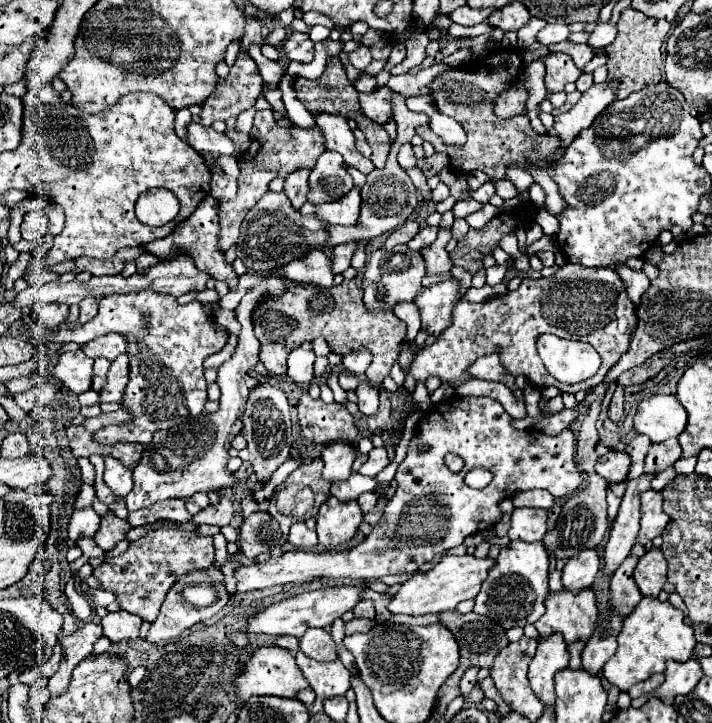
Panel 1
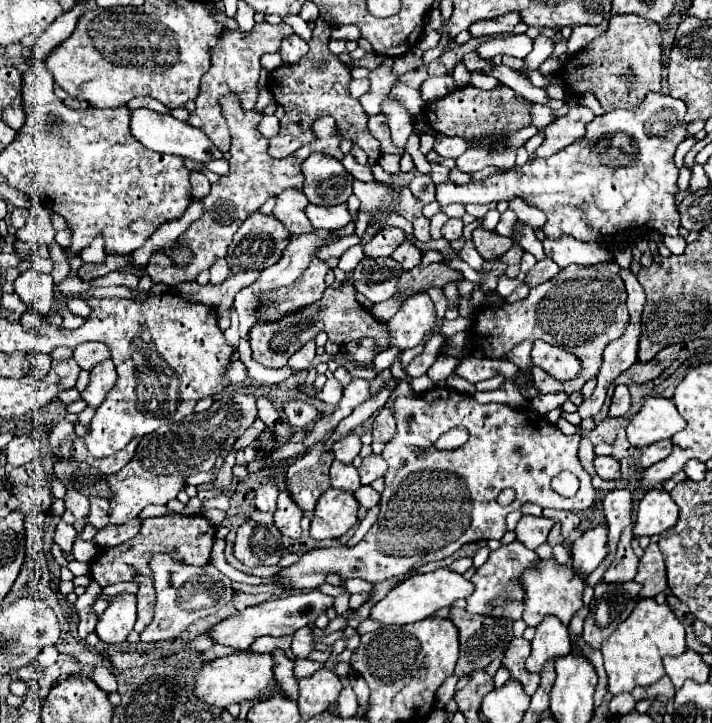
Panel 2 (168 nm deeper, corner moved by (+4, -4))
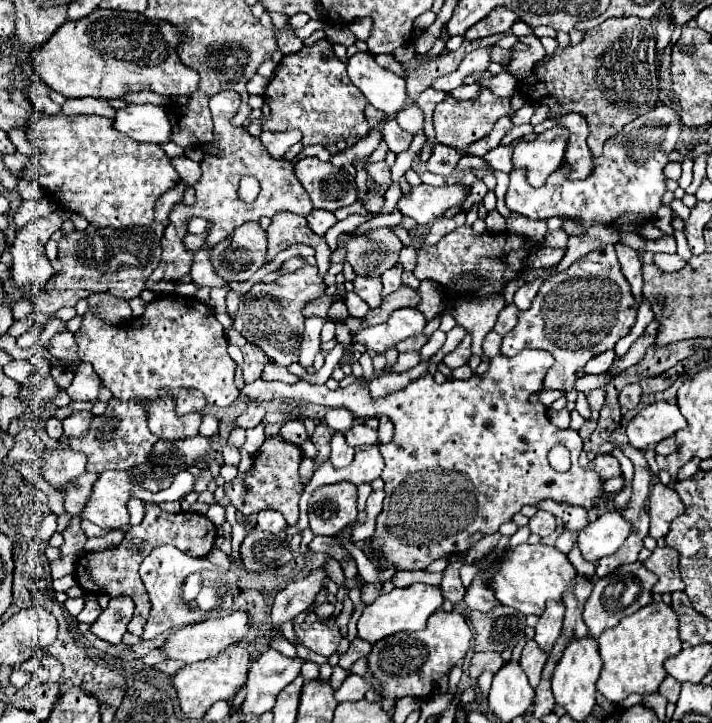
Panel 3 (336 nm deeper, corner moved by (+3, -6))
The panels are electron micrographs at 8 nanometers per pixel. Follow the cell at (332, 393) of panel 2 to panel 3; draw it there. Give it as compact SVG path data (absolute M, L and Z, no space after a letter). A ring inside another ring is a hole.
M525 348L521 350L517 356L513 358L507 358L503 354L491 358L491 364L489 364L489 370L485 376L471 376L469 380L447 380L445 384L435 384L433 376L431 374L425 374L421 376L419 380L411 382L405 390L401 392L395 392L383 400L371 400L369 396L369 388L363 386L363 384L351 384L347 388L337 388L337 390L329 390L325 384L323 386L317 386L317 384L309 384L305 380L297 382L297 384L285 384L285 382L265 382L265 380L255 380L251 384L245 384L243 388L243 394L251 400L251 402L267 402L267 400L305 400L305 402L313 402L313 404L319 404L319 406L325 406L325 408L347 408L349 412L353 412L353 415L358 418L370 418L376 416L389 416L391 422L395 424L395 436L393 436L393 442L385 444L385 446L379 446L381 450L381 456L385 460L385 468L383 468L383 482L385 482L385 500L383 500L383 510L381 514L377 516L377 526L375 526L375 532L373 532L373 538L369 542L371 550L373 550L373 558L381 558L381 562L385 562L385 566L391 566L395 570L425 570L433 560L439 560L439 558L445 558L447 554L453 554L453 552L465 552L469 548L469 540L473 534L481 532L483 536L489 536L489 534L495 534L499 530L501 524L509 522L513 518L515 512L519 512L525 504L539 504L541 500L553 500L553 502L559 502L559 504L573 504L573 506L581 506L585 510L591 510L593 508L593 500L595 496L601 492L601 480L599 476L593 472L593 470L583 470L579 464L577 464L577 458L579 458L579 452L583 448L583 440L579 436L579 432L575 430L561 430L557 426L551 424L549 416L547 416L547 408L543 404L531 404L529 402L529 396L533 392L539 392L543 388L543 376L546 375L547 370L553 366L553 354L547 354L547 350L531 350L531 348ZM557 444L563 444L569 452L571 452L571 468L567 472L555 472L547 460L547 454L553 446Z

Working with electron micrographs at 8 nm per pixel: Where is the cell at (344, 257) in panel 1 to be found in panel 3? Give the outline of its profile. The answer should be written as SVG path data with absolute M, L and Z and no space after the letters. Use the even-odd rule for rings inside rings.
M303 266L295 274L281 276L271 284L255 284L247 294L241 296L239 310L235 314L235 330L243 334L249 342L255 342L265 350L277 366L289 366L299 360L301 334L305 330L303 308L323 296L327 290L323 278L319 276L317 266Z

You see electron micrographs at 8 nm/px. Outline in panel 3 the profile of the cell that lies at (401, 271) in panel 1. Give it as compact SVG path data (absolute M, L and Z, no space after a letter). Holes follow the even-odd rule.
M357 276L353 280L355 284L355 292L369 304L369 308L377 308L383 302L383 294L381 294L381 276L373 278L373 276Z

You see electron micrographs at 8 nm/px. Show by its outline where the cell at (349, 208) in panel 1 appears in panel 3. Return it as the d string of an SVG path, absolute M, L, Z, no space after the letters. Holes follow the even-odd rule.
M311 210L311 214L307 216L307 222L317 236L323 236L331 226L337 224L337 218L333 212L327 212L327 210Z

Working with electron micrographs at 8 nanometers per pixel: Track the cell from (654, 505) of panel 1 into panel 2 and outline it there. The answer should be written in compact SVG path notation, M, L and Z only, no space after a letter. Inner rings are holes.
M652 488L644 494L636 512L634 536L658 536L678 520L678 506L666 490Z

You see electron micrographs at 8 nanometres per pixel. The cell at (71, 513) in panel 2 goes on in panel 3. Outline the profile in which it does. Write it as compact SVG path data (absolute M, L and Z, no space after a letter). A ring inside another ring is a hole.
M65 446L63 452L45 450L43 464L35 468L65 498L65 486L85 472L85 462L87 460L81 452L73 452L69 446Z

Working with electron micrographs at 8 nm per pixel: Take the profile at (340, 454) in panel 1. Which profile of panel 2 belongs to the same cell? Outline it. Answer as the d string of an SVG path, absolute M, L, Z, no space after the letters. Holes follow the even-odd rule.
M356 432L346 434L344 438L340 438L340 440L332 446L334 456L336 456L338 460L344 460L344 462L352 462L354 456L358 456L360 448L362 448L362 442L360 442L360 436L358 436Z

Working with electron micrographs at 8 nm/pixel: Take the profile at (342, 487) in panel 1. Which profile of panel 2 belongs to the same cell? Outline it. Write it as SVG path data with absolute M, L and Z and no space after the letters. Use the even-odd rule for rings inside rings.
M340 460L332 462L330 480L332 480L332 488L352 490L352 492L356 492L356 488L360 488L360 480L356 476L356 468L352 464L344 464Z

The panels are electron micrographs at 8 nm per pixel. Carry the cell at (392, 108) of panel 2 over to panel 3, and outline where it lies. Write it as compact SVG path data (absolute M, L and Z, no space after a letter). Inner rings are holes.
M357 52L347 62L351 82L385 116L397 116L409 102L405 78L381 68L369 52Z

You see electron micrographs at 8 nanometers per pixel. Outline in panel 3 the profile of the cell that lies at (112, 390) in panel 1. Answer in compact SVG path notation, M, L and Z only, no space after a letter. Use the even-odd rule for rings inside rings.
M83 362L75 372L75 380L67 388L67 394L73 400L91 400L91 402L95 402L99 398L99 386L101 386L101 378L93 370L93 366Z

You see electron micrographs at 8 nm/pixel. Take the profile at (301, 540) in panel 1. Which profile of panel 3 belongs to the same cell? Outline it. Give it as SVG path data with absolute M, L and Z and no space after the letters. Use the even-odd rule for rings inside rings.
M273 436L255 454L255 464L251 472L247 472L245 476L237 476L229 484L225 484L225 494L231 500L231 504L245 516L259 513L264 509L277 510L283 514L289 526L297 526L299 498L305 488L299 476L301 460L303 460L303 454L297 446L287 444L281 436Z

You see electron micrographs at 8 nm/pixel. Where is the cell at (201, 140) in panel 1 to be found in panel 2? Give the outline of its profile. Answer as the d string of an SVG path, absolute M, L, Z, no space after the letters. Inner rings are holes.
M148 108L132 110L130 132L148 150L154 150L154 152L160 152L160 154L176 154L176 156L192 158L196 162L208 162L208 160L214 160L214 158L222 158L222 152L208 138L204 138L204 134L198 128L192 128L186 122L180 122L180 120L168 116L168 114L160 114L160 112L148 110Z

